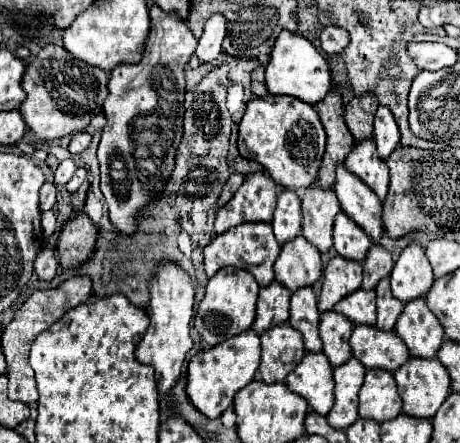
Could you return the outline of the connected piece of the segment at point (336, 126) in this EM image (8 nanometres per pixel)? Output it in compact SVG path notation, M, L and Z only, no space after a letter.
M330 92L314 108L320 114L320 120L328 136L326 154L320 166L320 174L318 174L318 186L324 190L332 190L334 180L336 180L336 166L344 162L344 158L348 156L348 152L354 148L356 142L346 128L342 98L336 92Z

